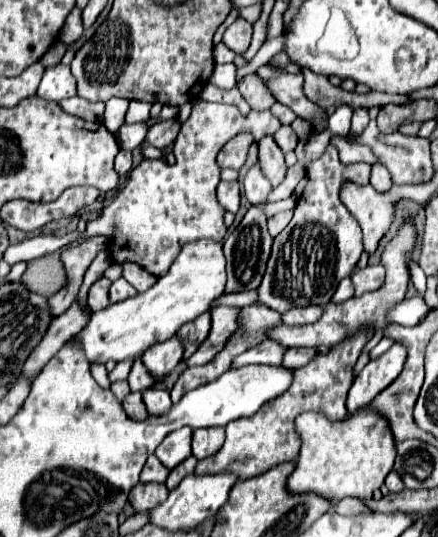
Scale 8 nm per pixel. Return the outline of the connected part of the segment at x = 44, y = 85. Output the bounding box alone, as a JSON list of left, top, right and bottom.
[37,65,77,101]

